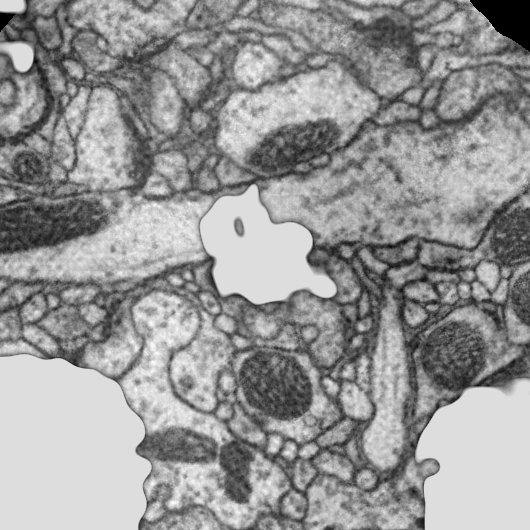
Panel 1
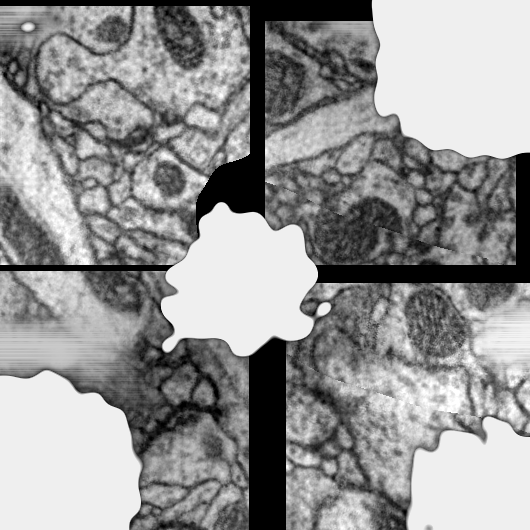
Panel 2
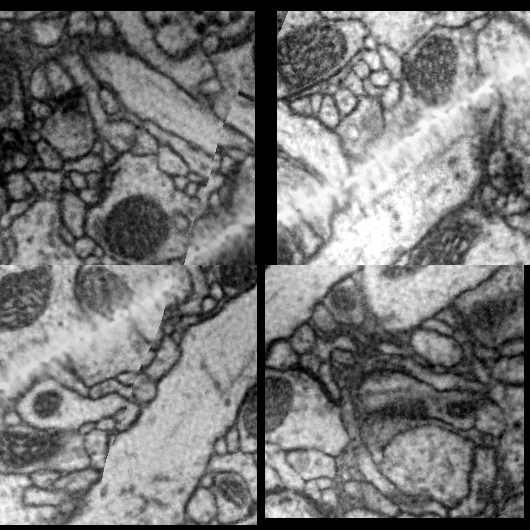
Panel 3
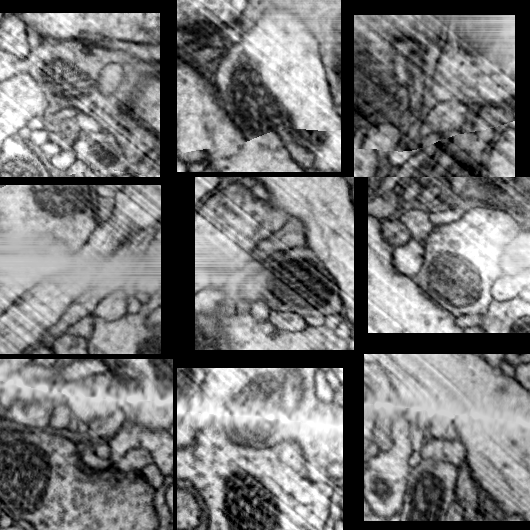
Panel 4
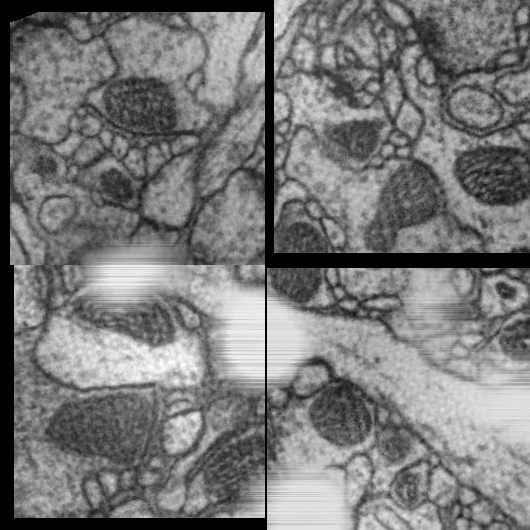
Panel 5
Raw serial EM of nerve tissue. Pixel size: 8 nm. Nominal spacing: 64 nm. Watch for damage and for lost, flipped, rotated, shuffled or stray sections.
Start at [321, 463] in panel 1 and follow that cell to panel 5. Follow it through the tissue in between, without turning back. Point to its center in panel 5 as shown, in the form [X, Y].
[305, 54]

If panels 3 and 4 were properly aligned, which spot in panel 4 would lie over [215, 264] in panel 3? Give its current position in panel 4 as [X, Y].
[293, 309]

